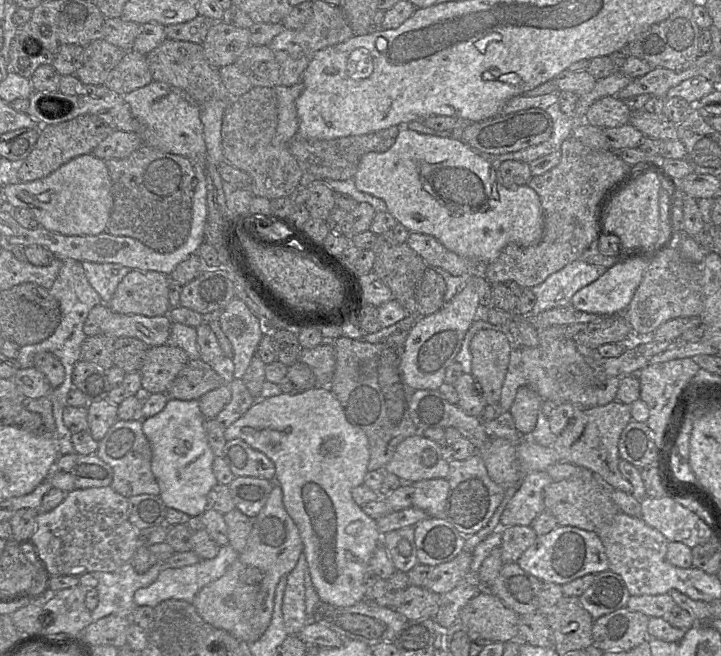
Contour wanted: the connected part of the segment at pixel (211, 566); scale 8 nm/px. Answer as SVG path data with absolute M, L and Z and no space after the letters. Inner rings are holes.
M229 544L220 547L216 557L200 560L198 563L182 568L163 568L158 578L148 587L137 590L134 594L136 606L149 606L154 608L160 602L169 599L182 600L192 603L194 596L205 586L219 579L235 562L239 553Z

